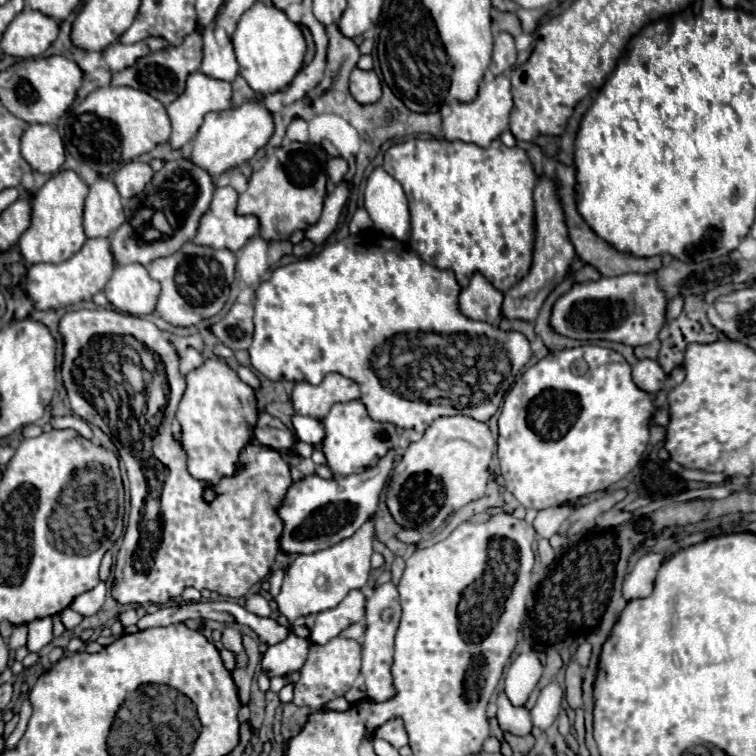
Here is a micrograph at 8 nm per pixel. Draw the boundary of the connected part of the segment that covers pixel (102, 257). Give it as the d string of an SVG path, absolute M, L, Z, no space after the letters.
M88 239L78 253L74 253L68 261L52 265L52 263L38 263L28 267L26 277L26 293L32 299L34 307L40 311L48 309L64 309L76 305L80 301L92 299L94 293L102 291L106 281L114 271L114 261L110 253L110 239Z

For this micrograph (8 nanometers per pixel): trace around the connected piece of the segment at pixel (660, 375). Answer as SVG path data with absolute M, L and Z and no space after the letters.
M642 359L638 361L634 367L632 367L632 379L634 383L650 393L650 395L656 395L658 391L666 389L666 373L662 371L662 367L652 361L652 359Z

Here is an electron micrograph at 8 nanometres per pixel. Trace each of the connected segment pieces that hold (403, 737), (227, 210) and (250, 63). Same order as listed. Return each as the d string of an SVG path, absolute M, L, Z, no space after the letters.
M392 719L392 721L384 723L384 727L378 727L378 729L376 729L374 737L388 741L388 743L390 743L392 747L396 747L396 749L408 745L408 735L406 735L406 731L404 731L402 719Z
M232 187L214 191L210 209L202 215L196 237L196 245L212 249L238 251L248 239L258 233L258 219L254 215L236 215L238 193Z
M262 1L254 3L252 9L242 15L232 35L232 45L240 65L240 75L258 95L270 95L290 85L300 71L306 53L306 41L300 27L292 23L280 9Z

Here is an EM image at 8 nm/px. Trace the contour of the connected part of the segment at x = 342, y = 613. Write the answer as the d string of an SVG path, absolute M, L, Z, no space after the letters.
M350 591L340 605L316 615L316 625L310 633L310 641L316 645L326 645L330 639L338 637L340 631L364 619L366 599L362 591Z

